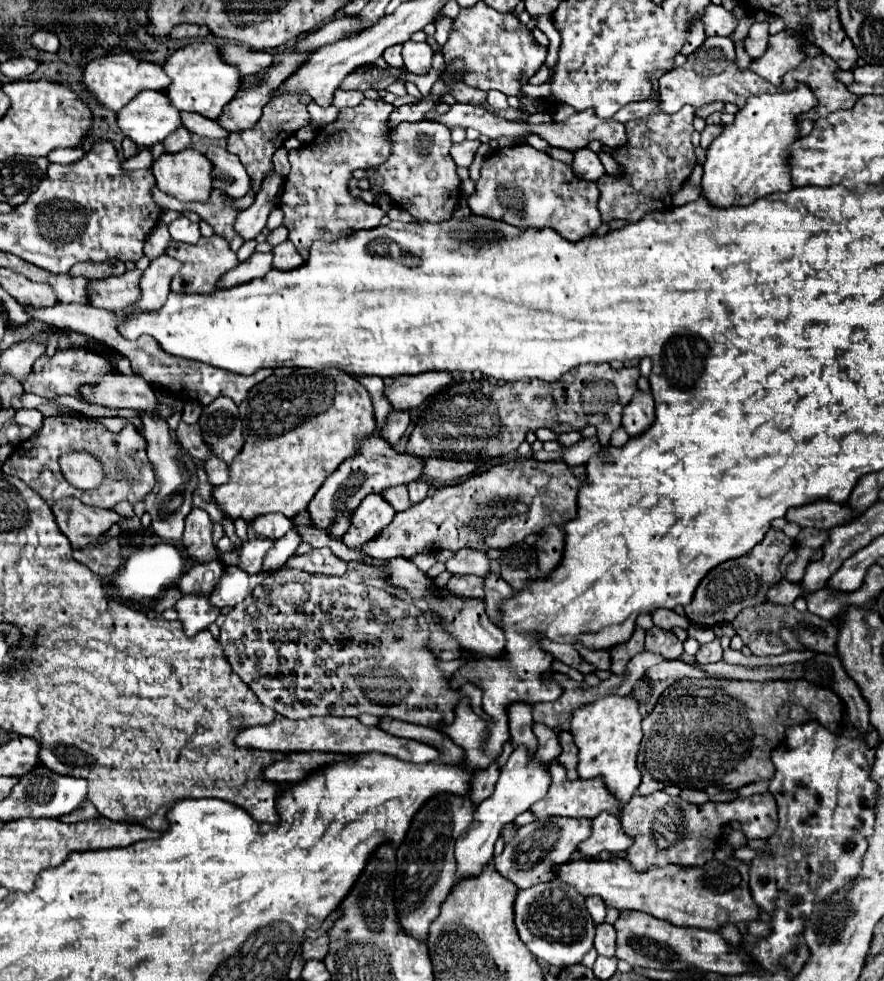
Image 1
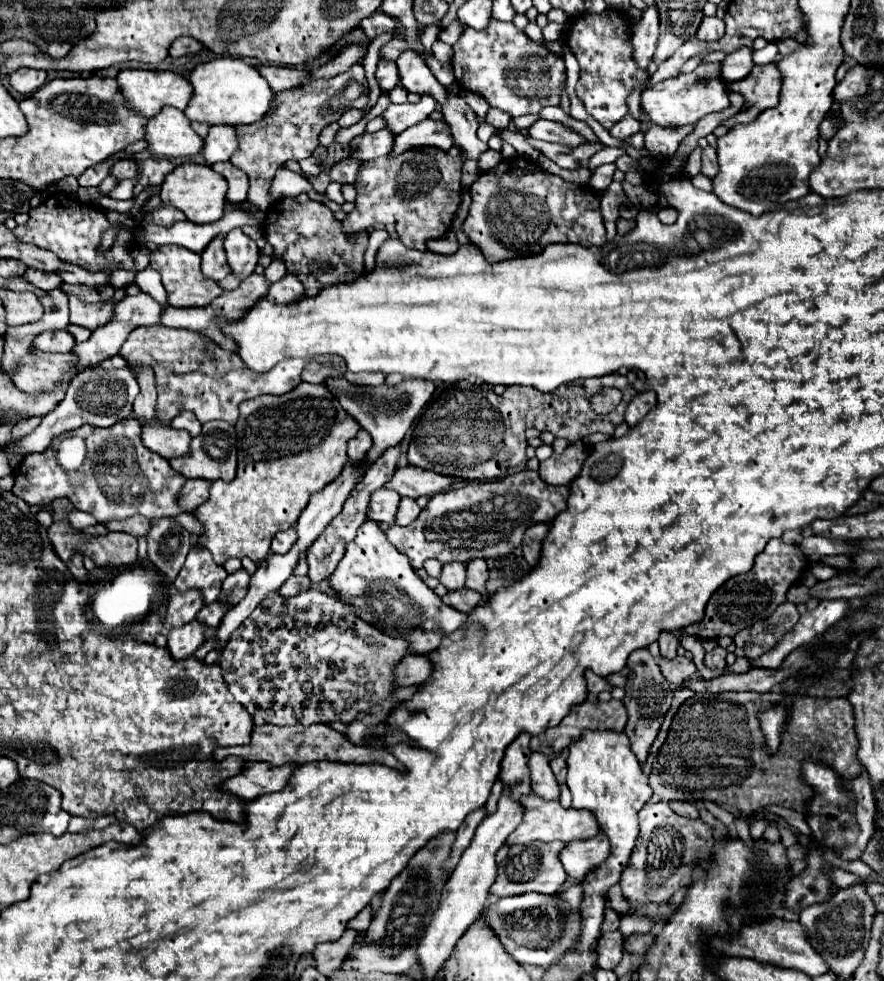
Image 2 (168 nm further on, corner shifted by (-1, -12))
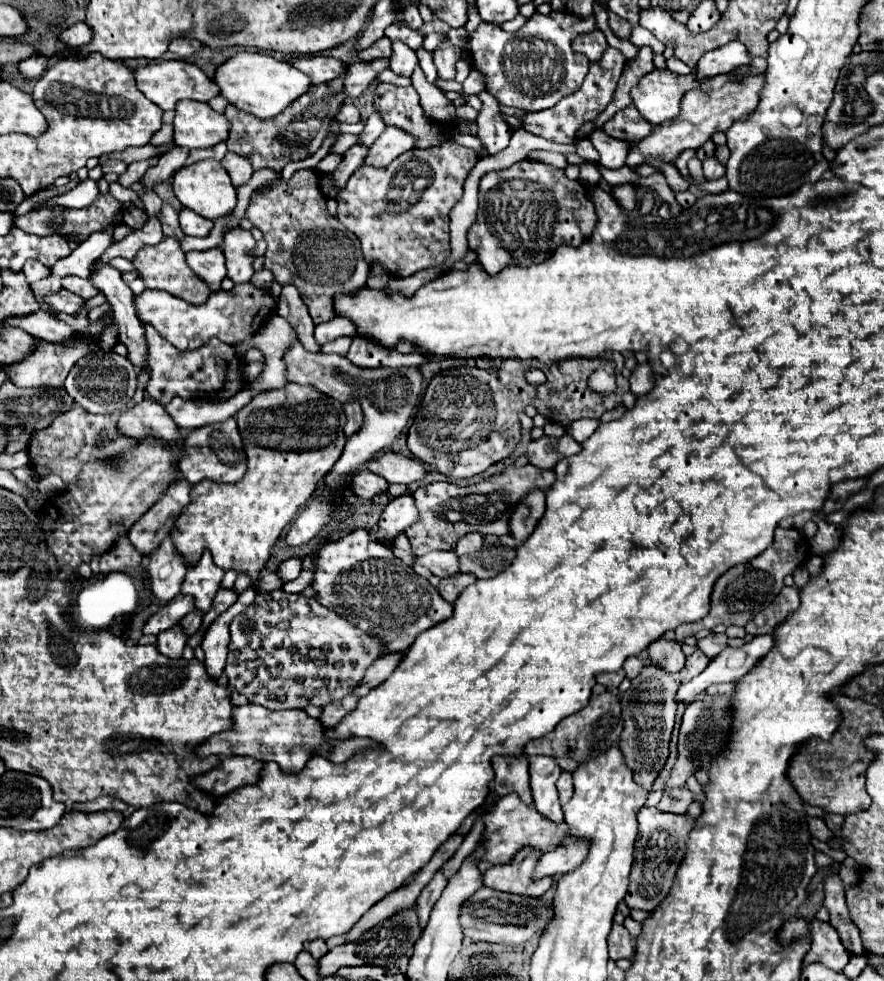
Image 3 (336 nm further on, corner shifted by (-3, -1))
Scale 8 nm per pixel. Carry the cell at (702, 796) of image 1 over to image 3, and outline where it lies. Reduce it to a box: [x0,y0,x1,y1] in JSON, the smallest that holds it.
[657,788,693,814]

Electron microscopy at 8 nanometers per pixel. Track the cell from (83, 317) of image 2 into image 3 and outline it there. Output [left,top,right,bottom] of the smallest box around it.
[49,290,85,314]

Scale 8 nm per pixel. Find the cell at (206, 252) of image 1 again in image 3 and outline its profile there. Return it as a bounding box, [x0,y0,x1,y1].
[135,236,211,304]

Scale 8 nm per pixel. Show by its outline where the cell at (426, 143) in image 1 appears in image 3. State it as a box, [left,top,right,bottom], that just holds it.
[337,140,477,276]

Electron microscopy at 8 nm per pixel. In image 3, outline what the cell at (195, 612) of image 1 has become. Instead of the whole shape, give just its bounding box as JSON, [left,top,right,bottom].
[157,626,189,658]

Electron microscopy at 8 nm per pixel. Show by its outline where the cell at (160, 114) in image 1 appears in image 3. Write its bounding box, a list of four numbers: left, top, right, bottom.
[173,100,229,148]

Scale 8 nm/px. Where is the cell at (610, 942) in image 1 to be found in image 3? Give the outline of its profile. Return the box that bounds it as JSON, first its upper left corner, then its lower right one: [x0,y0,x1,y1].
[609,924,633,960]

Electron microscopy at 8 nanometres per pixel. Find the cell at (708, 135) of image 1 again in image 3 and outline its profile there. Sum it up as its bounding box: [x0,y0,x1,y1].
[703,156,725,180]

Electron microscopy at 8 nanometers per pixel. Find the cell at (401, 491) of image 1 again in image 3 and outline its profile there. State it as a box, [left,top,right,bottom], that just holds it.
[347,468,389,500]

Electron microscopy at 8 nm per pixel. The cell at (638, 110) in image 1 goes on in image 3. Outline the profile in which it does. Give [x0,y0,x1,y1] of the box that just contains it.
[603,106,651,142]

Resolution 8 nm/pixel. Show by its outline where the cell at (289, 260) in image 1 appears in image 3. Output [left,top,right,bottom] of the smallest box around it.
[277,284,319,352]

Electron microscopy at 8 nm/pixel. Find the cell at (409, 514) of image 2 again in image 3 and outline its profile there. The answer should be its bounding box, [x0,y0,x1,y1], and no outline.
[377,494,417,542]

